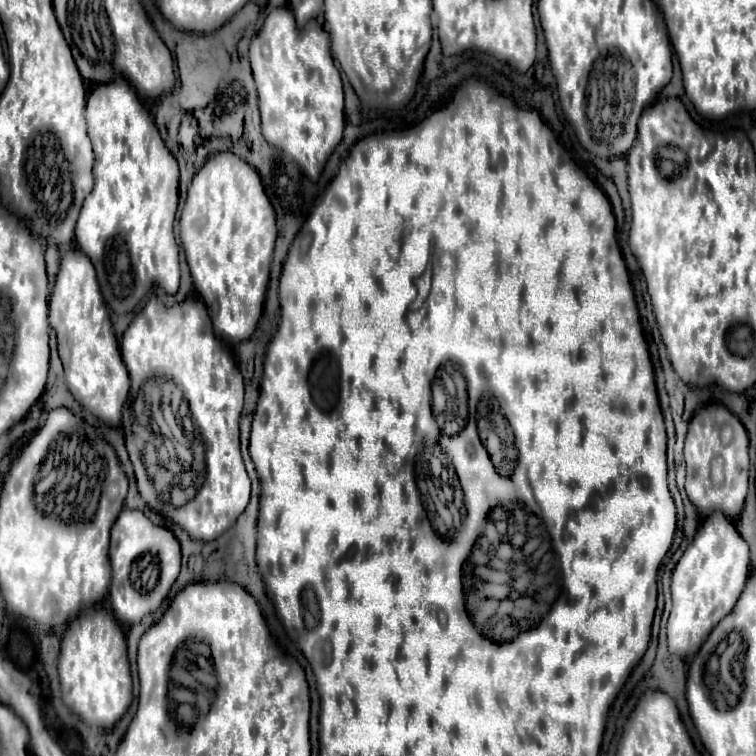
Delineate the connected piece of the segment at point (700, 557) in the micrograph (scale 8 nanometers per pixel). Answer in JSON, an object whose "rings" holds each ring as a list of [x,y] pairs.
{"rings":[[[724,513],[706,517],[672,571],[672,611],[668,617],[668,649],[680,657],[692,657],[710,631],[732,611],[750,573],[748,543],[740,537]]]}

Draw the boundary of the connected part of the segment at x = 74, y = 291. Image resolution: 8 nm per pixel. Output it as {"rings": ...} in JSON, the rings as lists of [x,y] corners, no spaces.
{"rings":[[[78,247],[70,249],[62,257],[56,285],[50,295],[50,327],[56,331],[58,353],[66,373],[66,385],[74,399],[100,421],[118,425],[122,417],[122,405],[128,397],[130,379],[126,367],[122,365],[94,265],[90,257],[86,257],[86,253],[82,253],[82,249]]]}

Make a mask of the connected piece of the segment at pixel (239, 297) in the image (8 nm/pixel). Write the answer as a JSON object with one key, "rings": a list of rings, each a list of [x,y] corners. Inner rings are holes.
{"rings":[[[222,151],[198,169],[180,217],[180,239],[194,287],[206,301],[218,337],[244,341],[254,333],[268,287],[276,233],[274,207],[252,165]]]}

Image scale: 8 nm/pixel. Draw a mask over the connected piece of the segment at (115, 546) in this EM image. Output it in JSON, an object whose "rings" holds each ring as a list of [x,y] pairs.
{"rings":[[[124,507],[112,527],[110,603],[122,625],[138,623],[146,613],[160,607],[180,573],[180,543],[172,531],[154,525],[142,511]]]}

